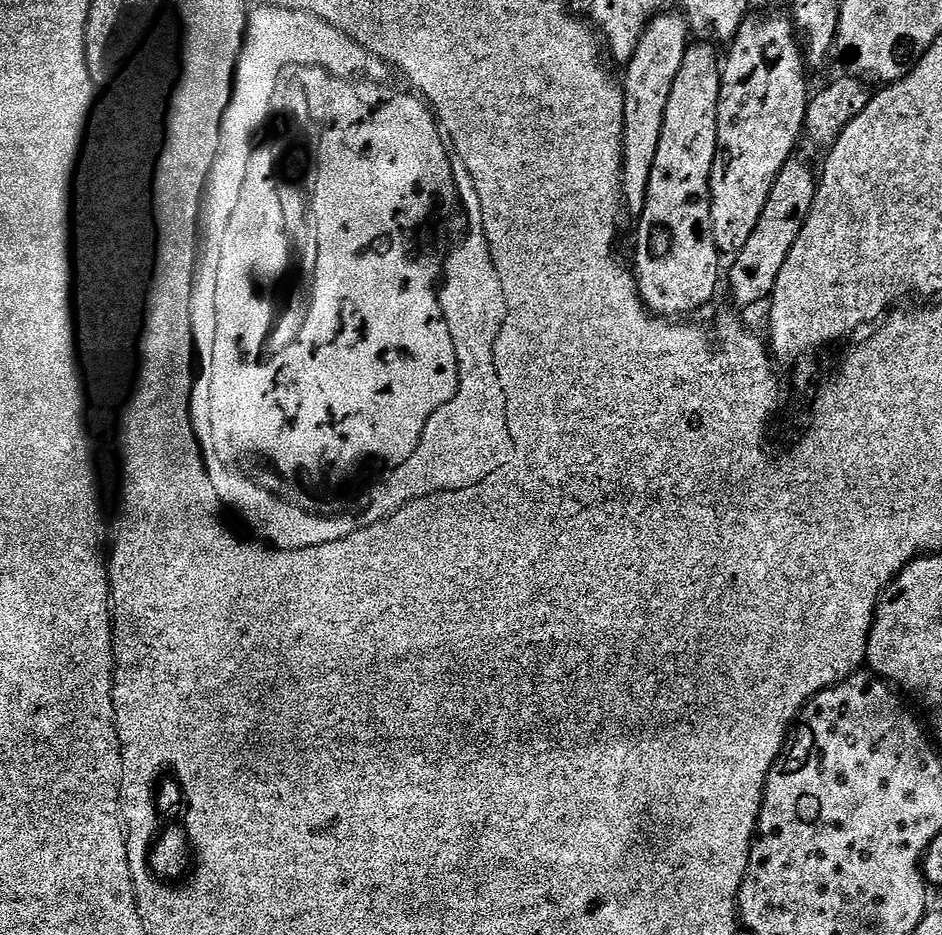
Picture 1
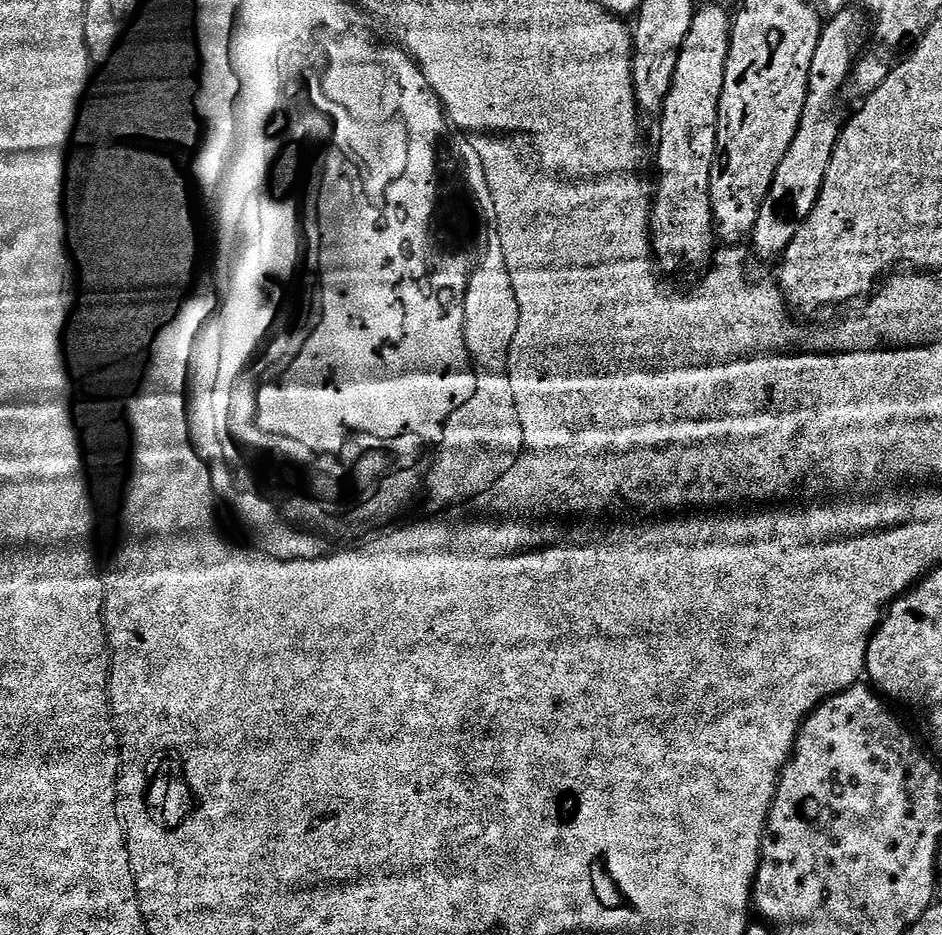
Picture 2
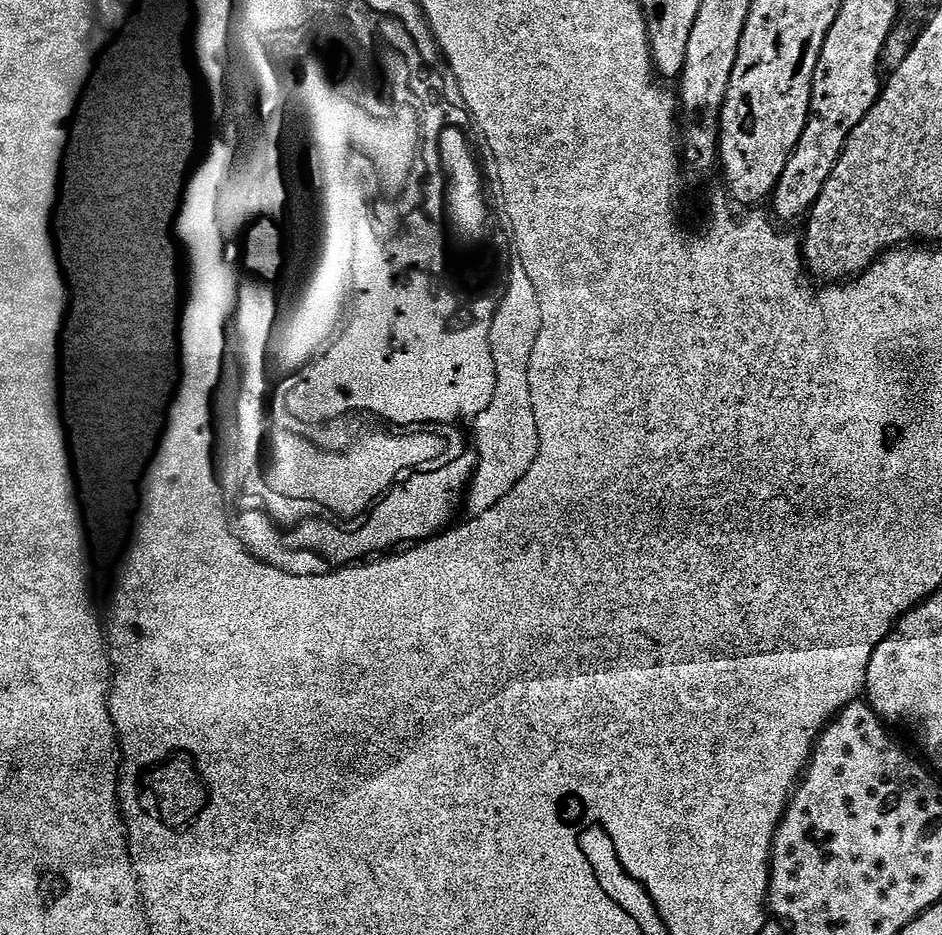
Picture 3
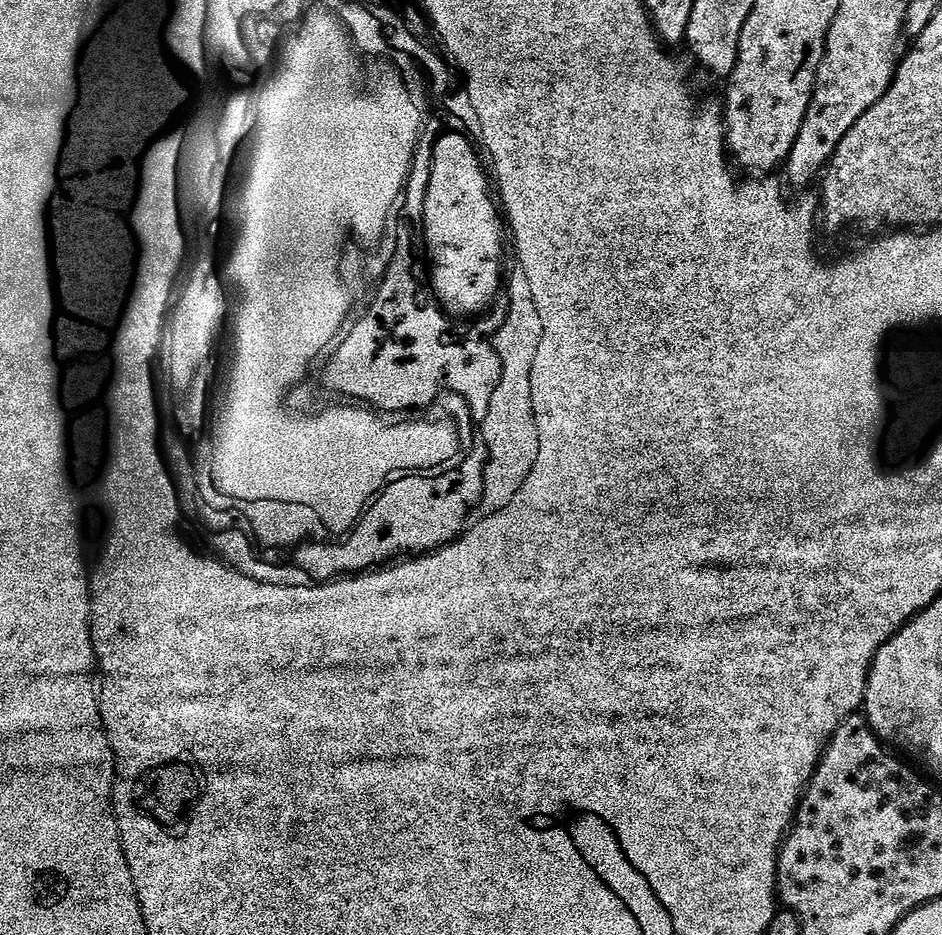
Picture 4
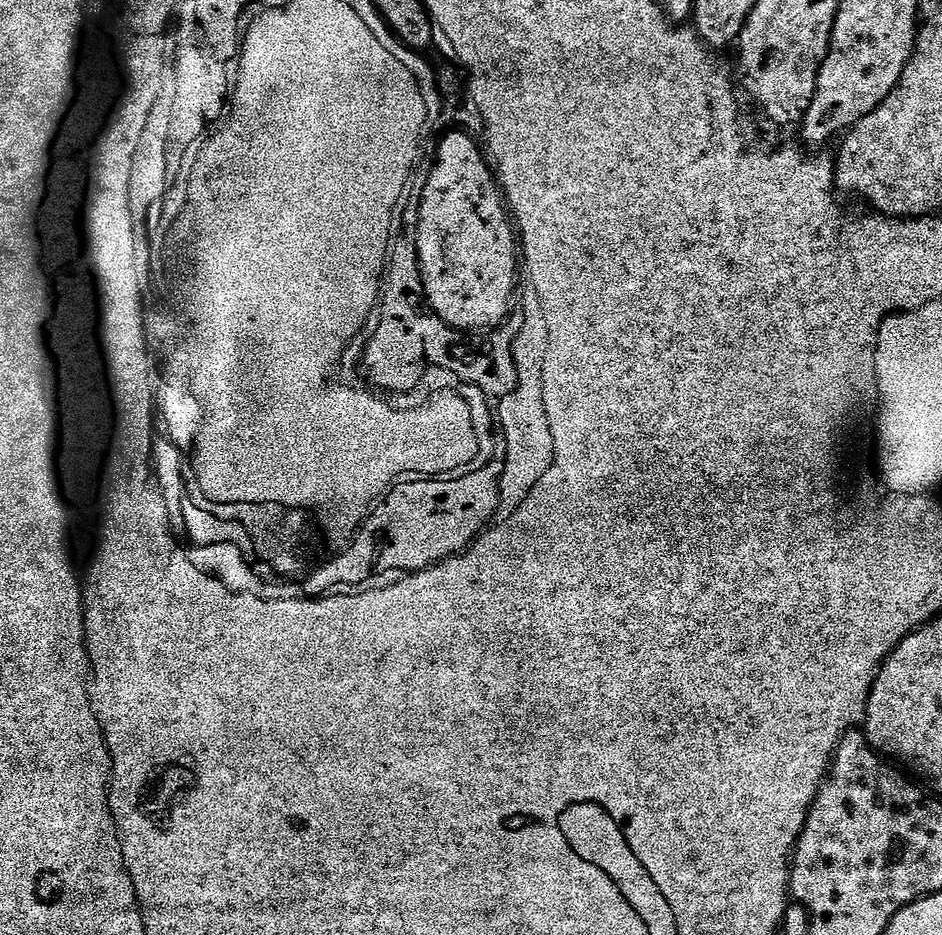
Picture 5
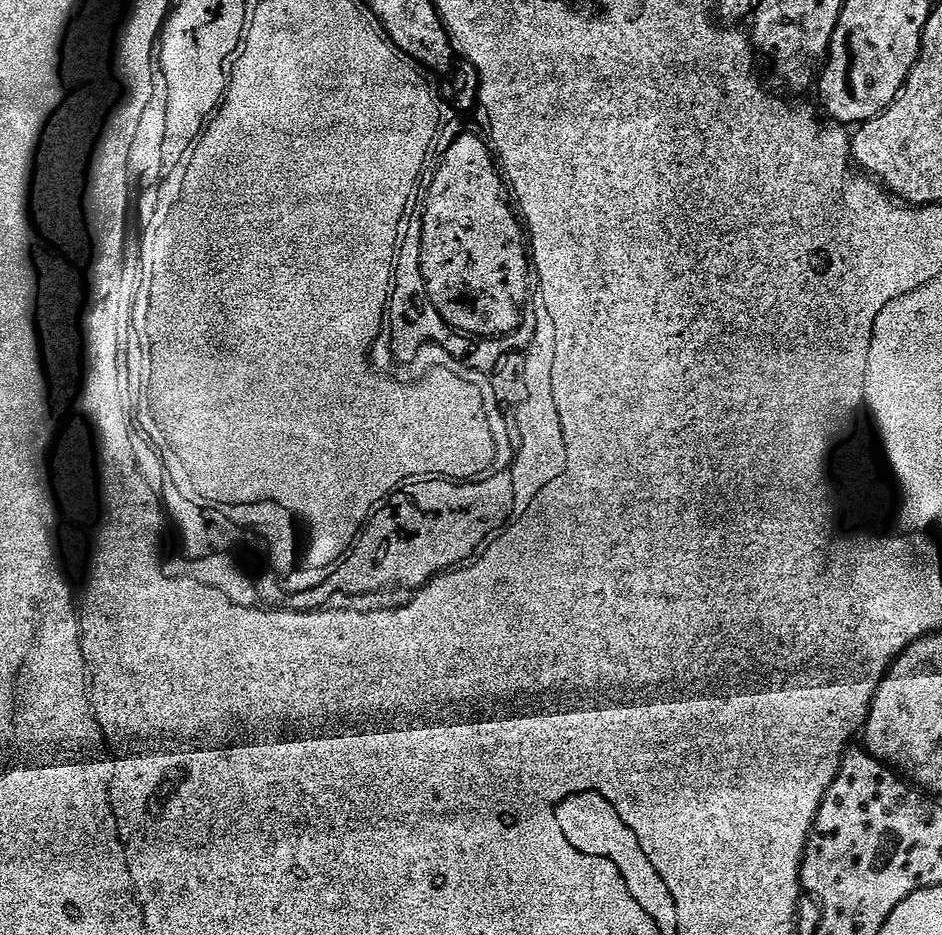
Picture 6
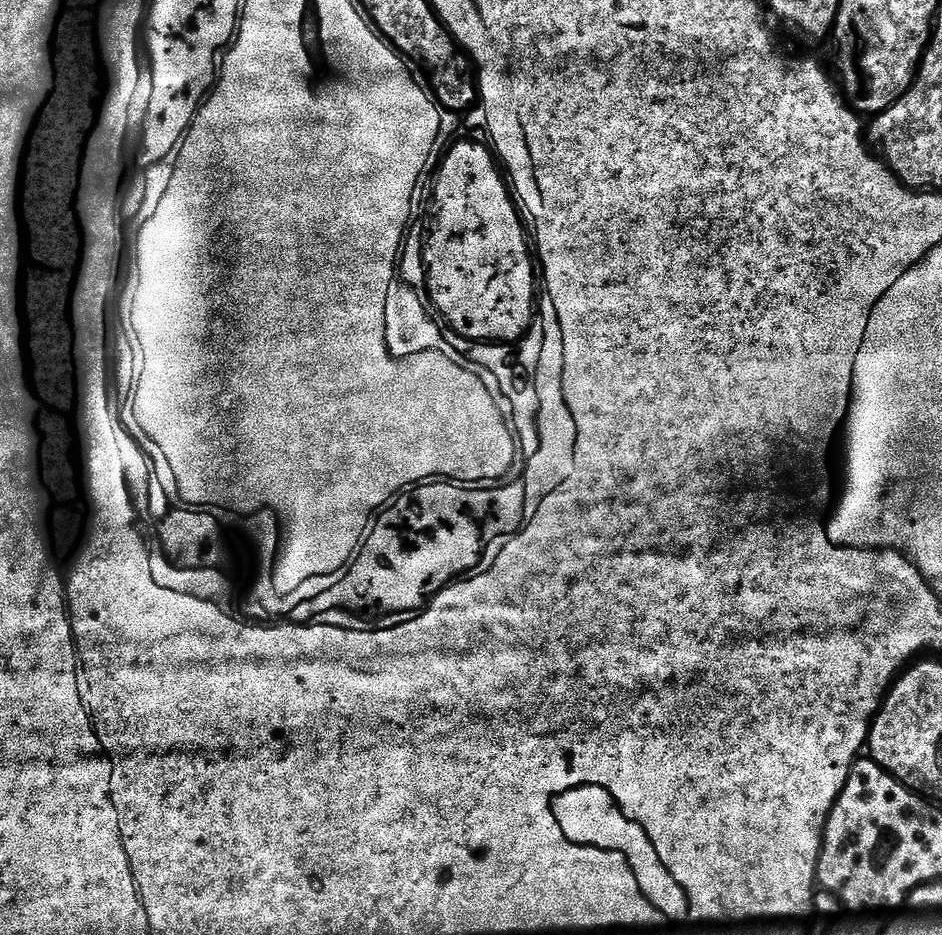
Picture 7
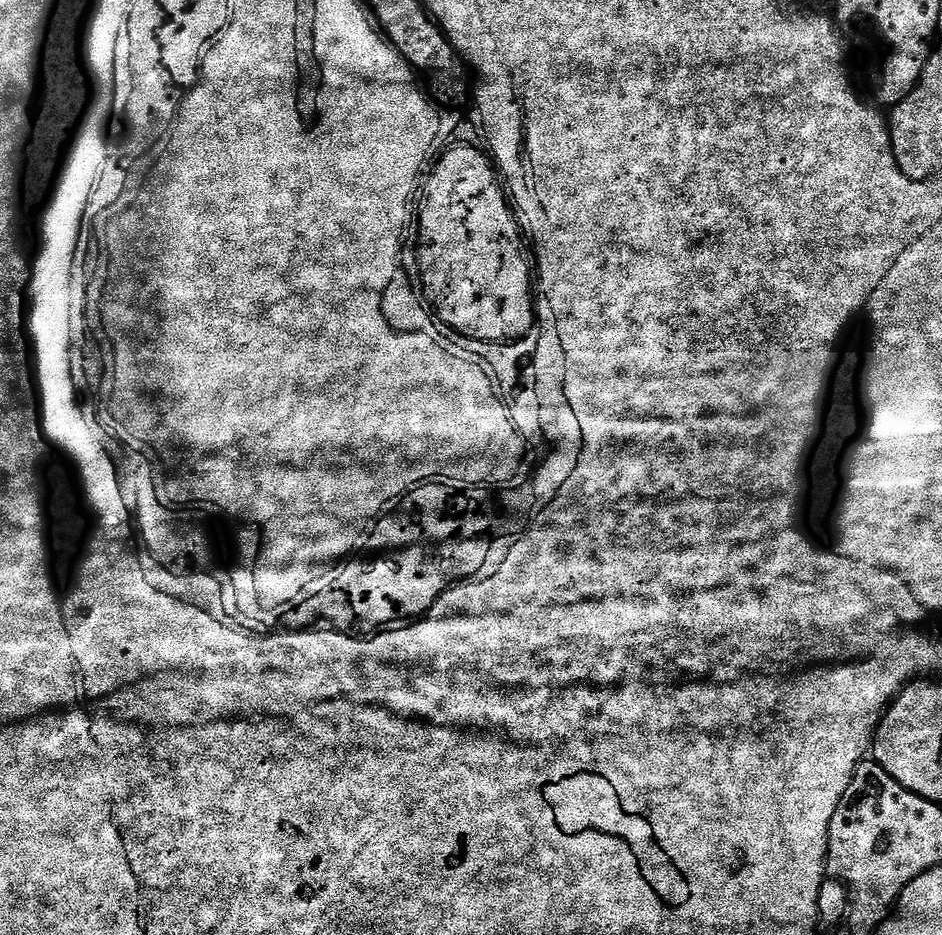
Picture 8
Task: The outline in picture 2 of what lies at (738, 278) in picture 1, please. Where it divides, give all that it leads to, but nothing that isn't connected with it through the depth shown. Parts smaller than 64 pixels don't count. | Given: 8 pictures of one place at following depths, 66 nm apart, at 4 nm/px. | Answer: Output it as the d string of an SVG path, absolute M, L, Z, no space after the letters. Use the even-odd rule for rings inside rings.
M845 10L831 17L820 33L814 62L810 62L806 106L802 110L798 134L794 142L790 142L786 158L782 158L778 171L774 173L774 182L770 182L770 190L758 210L758 222L750 237L751 251L756 251L764 260L775 261L783 257L800 227L810 218L810 210L814 210L818 202L818 194L824 185L826 170L830 166L830 158L836 149L836 139L842 127L842 119L836 113L836 99L840 91L845 91L848 77L852 75L852 69L861 55L860 47L864 44L865 13L852 11Z

